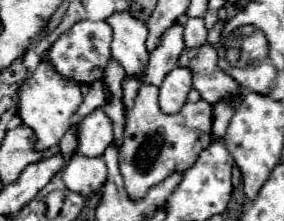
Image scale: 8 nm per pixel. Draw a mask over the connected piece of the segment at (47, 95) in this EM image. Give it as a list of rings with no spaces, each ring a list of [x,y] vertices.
[[[43,59],[35,67],[35,71],[27,77],[27,81],[23,85],[23,91],[19,95],[19,115],[21,115],[23,123],[29,125],[37,135],[35,149],[45,151],[51,145],[61,141],[61,137],[71,127],[71,117],[75,115],[81,101],[83,101],[81,83],[77,83],[73,79],[65,79],[61,73],[57,73],[53,69],[53,65],[47,59]]]

